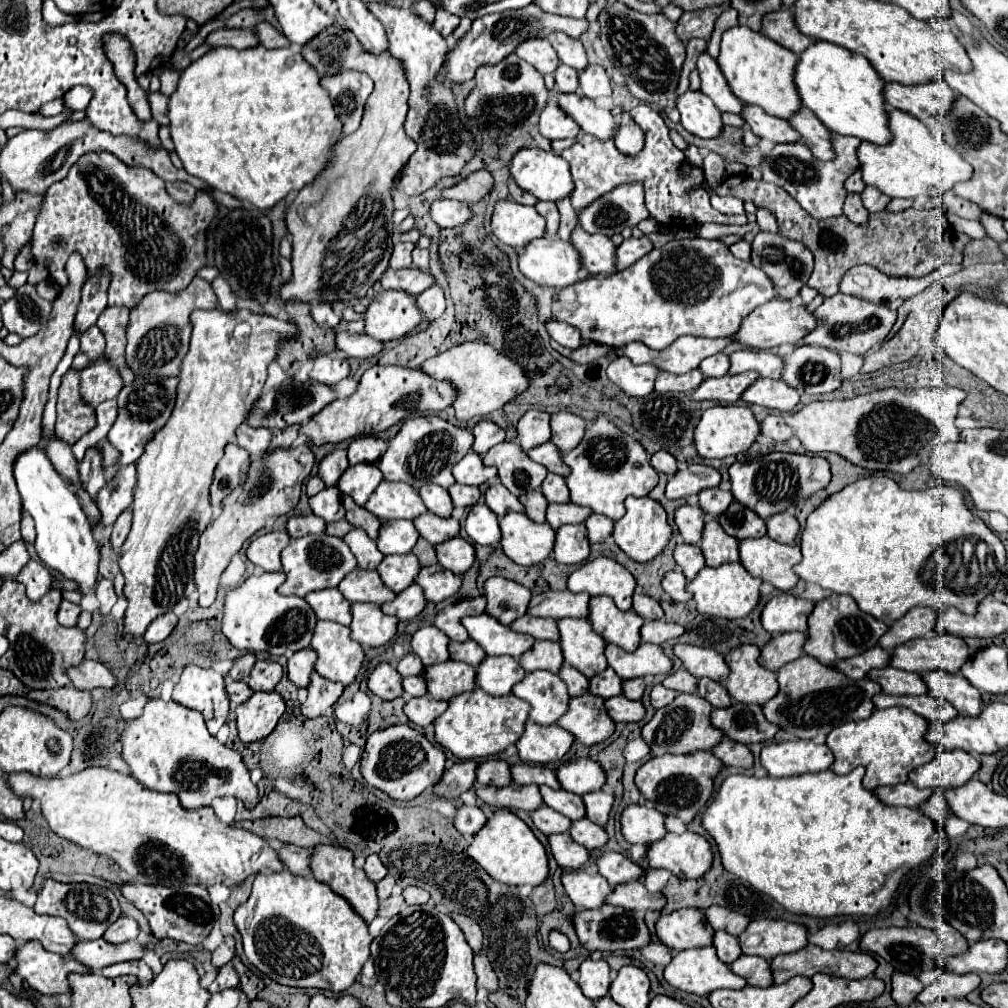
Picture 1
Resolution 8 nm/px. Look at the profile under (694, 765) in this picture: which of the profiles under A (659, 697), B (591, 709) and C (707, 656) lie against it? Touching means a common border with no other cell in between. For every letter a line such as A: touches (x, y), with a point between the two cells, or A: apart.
A: apart
B: apart
C: apart

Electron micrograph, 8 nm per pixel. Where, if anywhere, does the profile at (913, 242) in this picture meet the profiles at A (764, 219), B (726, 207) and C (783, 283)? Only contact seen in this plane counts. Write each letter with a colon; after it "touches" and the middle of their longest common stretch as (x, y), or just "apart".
A: touches (772, 214)
B: touches (729, 195)
C: touches (806, 248)

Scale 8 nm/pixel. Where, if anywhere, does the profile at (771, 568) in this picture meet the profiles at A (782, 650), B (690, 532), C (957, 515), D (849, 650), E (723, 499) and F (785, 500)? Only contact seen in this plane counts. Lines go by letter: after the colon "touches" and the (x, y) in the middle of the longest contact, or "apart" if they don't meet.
A: apart
B: apart
C: touches (798, 562)
D: apart
E: apart
F: apart

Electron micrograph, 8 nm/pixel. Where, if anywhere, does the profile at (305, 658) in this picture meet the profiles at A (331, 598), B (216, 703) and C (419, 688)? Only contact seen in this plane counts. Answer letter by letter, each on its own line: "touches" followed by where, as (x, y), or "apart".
A: apart
B: apart
C: apart

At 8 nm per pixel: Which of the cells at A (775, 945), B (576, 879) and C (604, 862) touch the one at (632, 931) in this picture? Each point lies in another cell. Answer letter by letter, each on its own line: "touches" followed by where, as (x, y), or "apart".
A: apart
B: touches (590, 908)
C: apart

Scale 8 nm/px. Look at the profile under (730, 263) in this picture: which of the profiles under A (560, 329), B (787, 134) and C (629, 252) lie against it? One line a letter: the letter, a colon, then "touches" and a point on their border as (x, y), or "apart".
A: touches (571, 325)
B: apart
C: touches (637, 260)

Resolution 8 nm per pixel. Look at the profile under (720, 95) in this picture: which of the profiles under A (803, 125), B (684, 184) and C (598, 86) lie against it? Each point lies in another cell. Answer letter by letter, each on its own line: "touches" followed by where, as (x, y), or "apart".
A: apart
B: apart
C: apart

